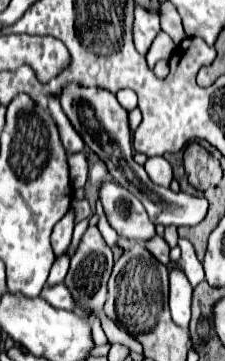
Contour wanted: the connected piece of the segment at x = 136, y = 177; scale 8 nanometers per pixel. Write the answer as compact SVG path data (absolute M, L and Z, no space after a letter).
M67 84L61 92L61 108L73 128L79 132L83 142L107 164L109 174L119 182L123 188L127 188L131 194L135 194L153 224L163 226L197 226L209 208L209 202L201 196L191 196L187 192L173 192L171 188L163 188L151 182L145 168L139 166L133 160L133 134L129 128L129 112L117 102L117 96L105 88L81 88L81 84Z

